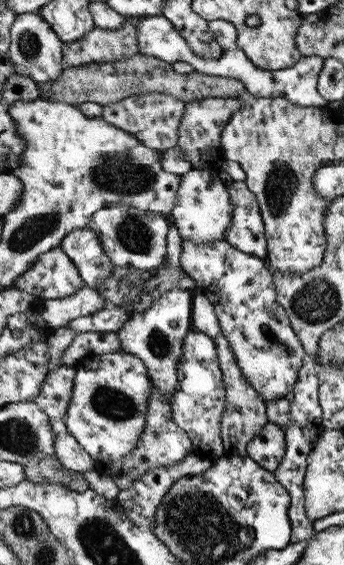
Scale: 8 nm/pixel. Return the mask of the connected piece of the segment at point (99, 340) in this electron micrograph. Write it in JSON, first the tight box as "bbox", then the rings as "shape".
{"bbox":[63,332,121,366],"shape":[[[87,332],[77,334],[63,352],[63,365],[76,366],[87,355],[121,352],[118,333]]]}

